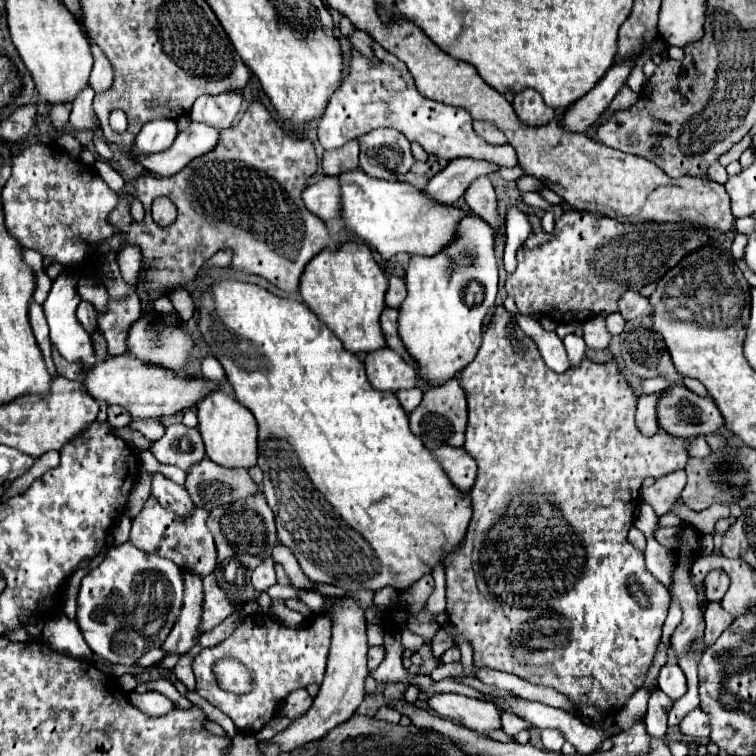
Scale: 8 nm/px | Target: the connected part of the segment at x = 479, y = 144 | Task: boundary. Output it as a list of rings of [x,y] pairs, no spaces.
[[[355,48],[351,52],[353,58],[349,74],[341,80],[341,86],[331,96],[319,120],[319,142],[325,150],[341,148],[349,140],[355,140],[359,138],[359,134],[367,134],[367,130],[373,128],[393,128],[405,134],[409,142],[421,144],[427,154],[433,154],[437,158],[455,160],[461,156],[471,156],[495,162],[505,168],[517,166],[517,154],[513,146],[493,146],[479,138],[471,126],[473,120],[467,110],[449,104],[435,104],[433,100],[421,96],[415,86],[409,86],[393,64],[375,64],[371,58],[363,56]]]

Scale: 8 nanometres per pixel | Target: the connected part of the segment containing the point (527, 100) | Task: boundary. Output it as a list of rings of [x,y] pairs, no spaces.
[[[523,90],[523,92],[515,94],[513,108],[515,108],[517,116],[529,126],[543,126],[555,118],[555,110],[551,106],[547,106],[543,102],[541,94],[535,90]]]

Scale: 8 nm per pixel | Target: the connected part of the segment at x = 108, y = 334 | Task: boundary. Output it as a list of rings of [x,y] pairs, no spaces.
[[[131,294],[123,302],[111,300],[109,310],[99,316],[99,332],[105,336],[111,356],[121,356],[127,352],[127,330],[139,320],[139,314],[139,298],[137,294]]]

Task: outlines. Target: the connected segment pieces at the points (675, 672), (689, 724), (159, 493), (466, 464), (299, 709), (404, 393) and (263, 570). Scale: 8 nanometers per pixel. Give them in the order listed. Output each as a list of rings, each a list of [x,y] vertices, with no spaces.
[[[667,662],[659,672],[659,688],[673,700],[679,700],[687,692],[683,670],[675,662]]]
[[[695,708],[691,710],[683,722],[679,724],[681,732],[687,734],[687,736],[697,736],[697,738],[709,738],[711,734],[711,726],[709,726],[709,718],[707,714],[701,710],[701,708]]]
[[[163,474],[153,476],[151,494],[161,502],[163,508],[169,508],[179,518],[187,518],[187,514],[193,512],[193,502],[191,502],[187,490],[179,484],[173,484]]]
[[[441,446],[433,454],[441,462],[451,482],[455,482],[455,486],[461,492],[469,492],[477,478],[477,462],[473,460],[473,456],[467,454],[465,448],[451,448],[451,446]]]
[[[300,688],[295,690],[295,692],[291,692],[291,694],[285,698],[281,712],[283,712],[283,716],[295,720],[295,718],[299,718],[303,712],[309,710],[311,702],[313,702],[313,698],[309,696],[309,692],[307,692],[305,688]]]
[[[419,388],[399,390],[399,392],[397,392],[397,398],[399,398],[399,402],[401,402],[403,410],[405,410],[407,414],[411,414],[411,412],[419,406],[419,402],[421,402],[421,398],[423,398],[423,392],[421,392]]]
[[[265,558],[255,570],[253,570],[253,586],[257,592],[263,592],[271,586],[277,584],[277,574],[275,574],[275,560],[273,558]]]

